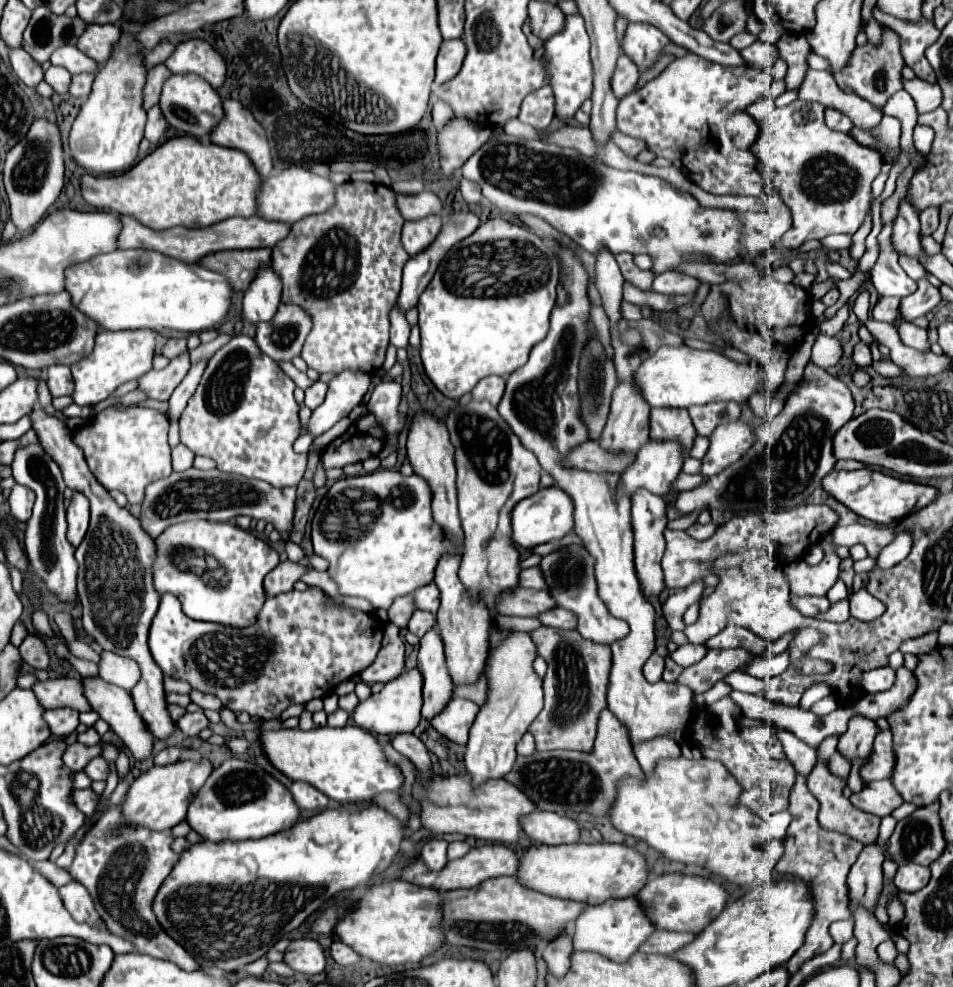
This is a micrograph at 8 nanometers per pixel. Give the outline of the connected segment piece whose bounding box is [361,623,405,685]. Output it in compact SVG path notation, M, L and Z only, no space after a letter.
M385 625L385 635L383 635L383 647L375 659L373 665L369 665L363 673L361 679L367 685L373 683L387 683L395 679L397 675L403 673L405 667L405 645L401 641L401 631L393 625Z

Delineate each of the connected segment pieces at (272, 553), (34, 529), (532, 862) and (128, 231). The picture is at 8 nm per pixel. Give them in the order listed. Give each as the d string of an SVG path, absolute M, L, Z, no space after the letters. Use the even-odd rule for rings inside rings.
M211 521L169 525L155 539L155 543L155 587L159 593L173 593L181 601L187 617L231 627L255 625L257 615L267 599L263 579L279 563L275 549L233 523ZM195 557L205 559L205 567L195 565Z
M31 445L25 449L19 449L15 453L13 461L13 477L17 483L29 487L35 491L35 507L33 515L25 521L25 551L31 561L33 571L37 577L45 583L49 593L59 601L59 603L75 603L77 601L77 561L75 561L75 547L69 545L65 531L67 531L67 521L65 521L65 505L63 505L63 493L65 493L65 483L61 477L61 469L57 463L41 449L41 445Z
M569 843L531 845L519 859L517 879L523 887L571 901L597 905L611 897L633 897L645 885L649 865L645 857L627 845L617 843Z
M121 215L121 235L117 237L117 249L153 249L159 251L167 257L179 259L179 261L189 261L195 263L207 253L223 251L223 249L257 249L257 247L273 247L277 241L285 239L291 225L287 223L277 223L277 221L265 221L261 217L233 217L225 219L221 223L215 223L205 229L187 229L187 227L173 227L165 231L153 231L147 229L145 225L137 223L129 215Z

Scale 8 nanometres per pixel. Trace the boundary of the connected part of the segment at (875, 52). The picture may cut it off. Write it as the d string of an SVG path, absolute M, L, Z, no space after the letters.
M883 29L883 45L879 49L873 47L871 43L857 47L857 51L853 51L849 57L849 65L843 67L841 71L833 73L833 79L837 81L837 85L841 89L851 87L859 97L867 99L877 109L883 109L887 99L895 91L903 89L903 85L901 85L901 69L903 67L905 67L905 61L899 51L899 35L893 29Z

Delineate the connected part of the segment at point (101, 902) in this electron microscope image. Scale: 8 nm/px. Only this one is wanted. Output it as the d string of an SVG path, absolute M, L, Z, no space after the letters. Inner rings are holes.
M111 807L97 825L85 835L81 845L77 845L77 855L69 867L71 875L83 883L95 901L105 927L135 945L137 953L151 955L155 959L173 961L183 971L201 971L203 967L181 949L153 917L151 905L163 879L171 873L177 863L177 853L171 851L173 837L169 831L133 829L123 825L123 815L119 807ZM119 829L119 833L117 833Z

